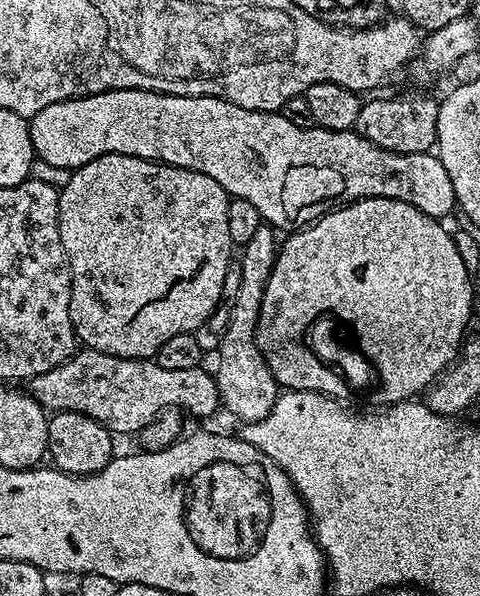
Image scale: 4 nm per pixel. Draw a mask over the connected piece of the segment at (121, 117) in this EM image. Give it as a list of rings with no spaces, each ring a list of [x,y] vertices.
[[[141,89],[102,91],[96,95],[85,95],[81,99],[57,101],[57,105],[48,105],[46,109],[41,109],[41,113],[37,113],[29,122],[31,125],[31,140],[33,141],[36,156],[49,165],[61,165],[62,167],[74,169],[102,155],[136,155],[142,159],[157,159],[160,163],[168,163],[174,167],[200,171],[205,173],[205,177],[213,177],[213,181],[217,181],[217,185],[221,185],[221,189],[225,189],[228,196],[249,201],[249,205],[253,205],[253,209],[257,209],[259,218],[264,224],[270,225],[283,233],[301,231],[304,227],[311,226],[321,216],[327,214],[329,205],[346,205],[356,203],[359,199],[396,199],[397,201],[405,201],[414,205],[421,213],[440,221],[446,220],[446,215],[451,210],[454,212],[457,207],[455,194],[453,193],[453,181],[449,181],[449,173],[445,173],[445,165],[441,165],[438,154],[426,151],[421,153],[393,153],[392,151],[386,151],[377,145],[373,145],[373,141],[361,137],[359,132],[354,129],[330,131],[324,127],[316,126],[297,128],[293,121],[287,121],[286,117],[281,113],[246,111],[241,109],[241,105],[233,105],[229,101],[218,99],[212,95],[162,95],[159,91],[142,91]]]

